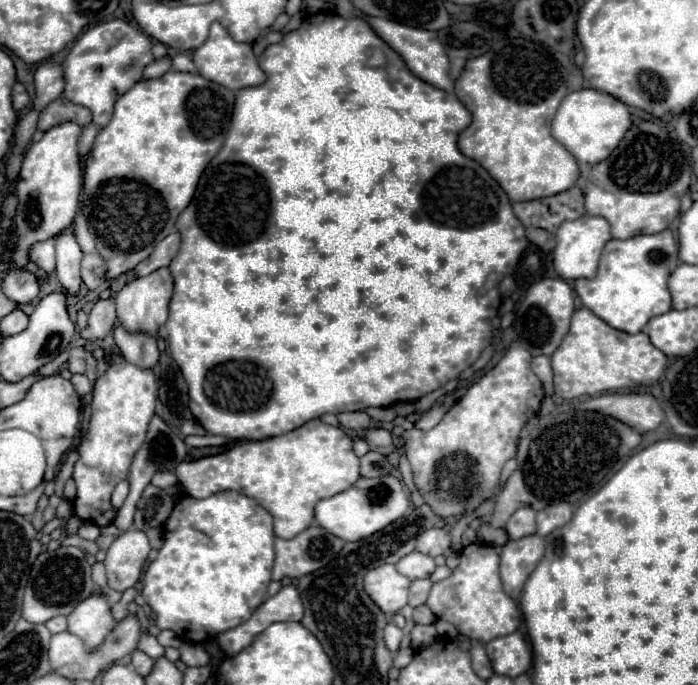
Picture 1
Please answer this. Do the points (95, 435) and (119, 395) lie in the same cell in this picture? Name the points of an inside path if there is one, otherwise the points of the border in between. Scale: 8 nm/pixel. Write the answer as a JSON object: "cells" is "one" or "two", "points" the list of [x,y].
{"cells":"one","points":[[110,413]]}

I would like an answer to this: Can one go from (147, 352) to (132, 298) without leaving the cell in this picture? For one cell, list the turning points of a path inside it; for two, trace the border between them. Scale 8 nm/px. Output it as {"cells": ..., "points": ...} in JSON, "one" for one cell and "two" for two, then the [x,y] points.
{"cells":"two","points":[[118,324],[122,325],[122,328],[130,332],[130,334],[147,334],[148,336],[153,336],[156,339]]}

